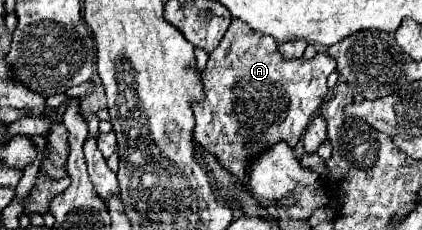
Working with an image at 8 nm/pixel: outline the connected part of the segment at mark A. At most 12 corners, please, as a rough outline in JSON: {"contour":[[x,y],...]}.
{"contour":[[232,19],[202,71],[196,143],[246,183],[328,97],[326,53],[284,61]]}

